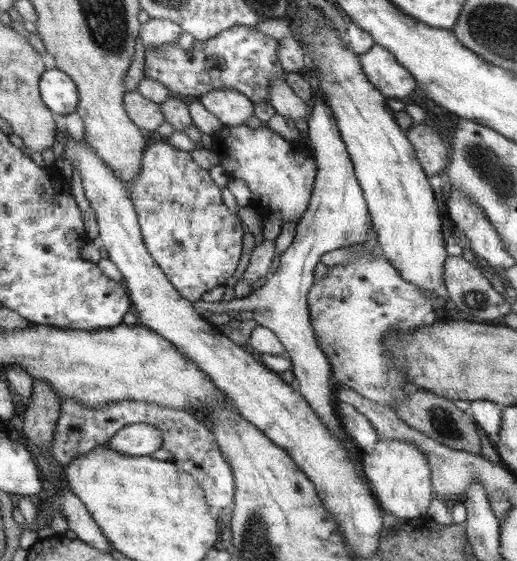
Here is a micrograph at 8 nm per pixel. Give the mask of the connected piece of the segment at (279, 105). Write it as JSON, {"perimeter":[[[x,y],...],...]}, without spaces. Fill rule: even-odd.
{"perimeter":[[[283,78],[274,81],[269,102],[275,112],[285,119],[302,120],[309,117],[308,105],[298,97]]]}

